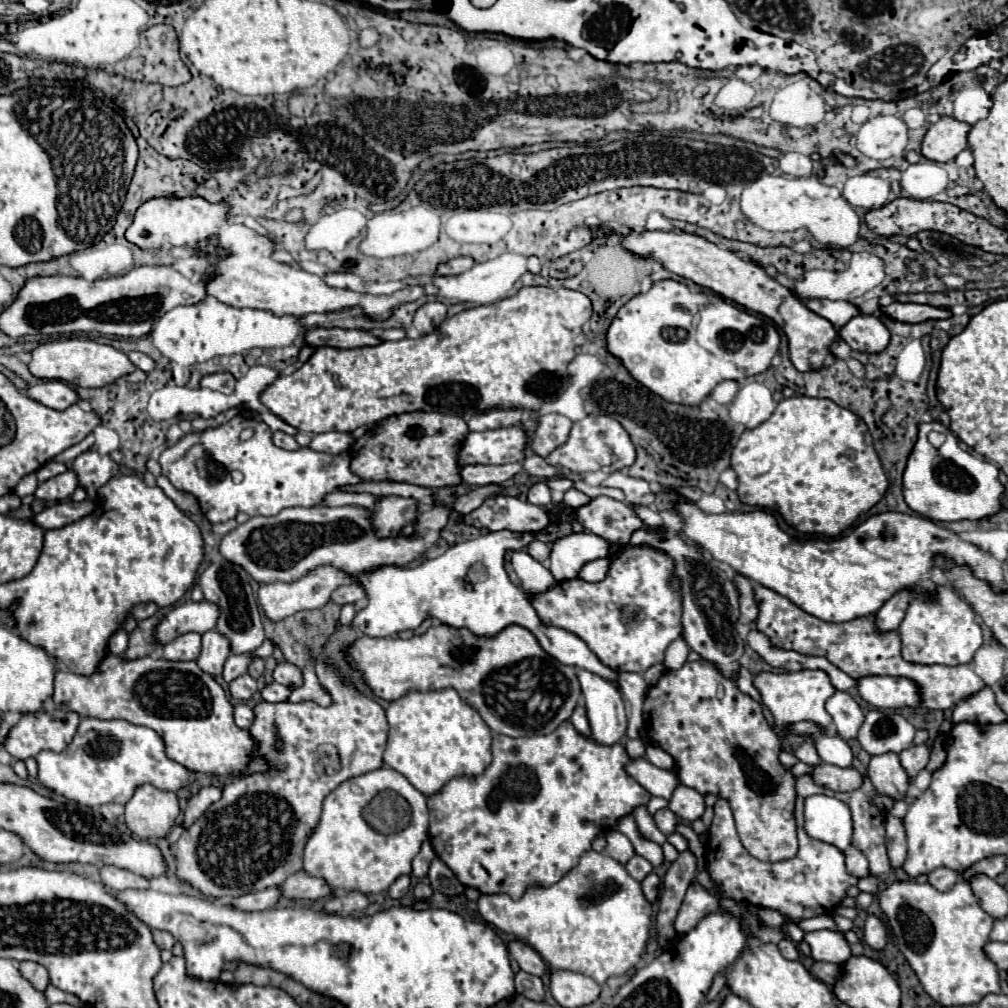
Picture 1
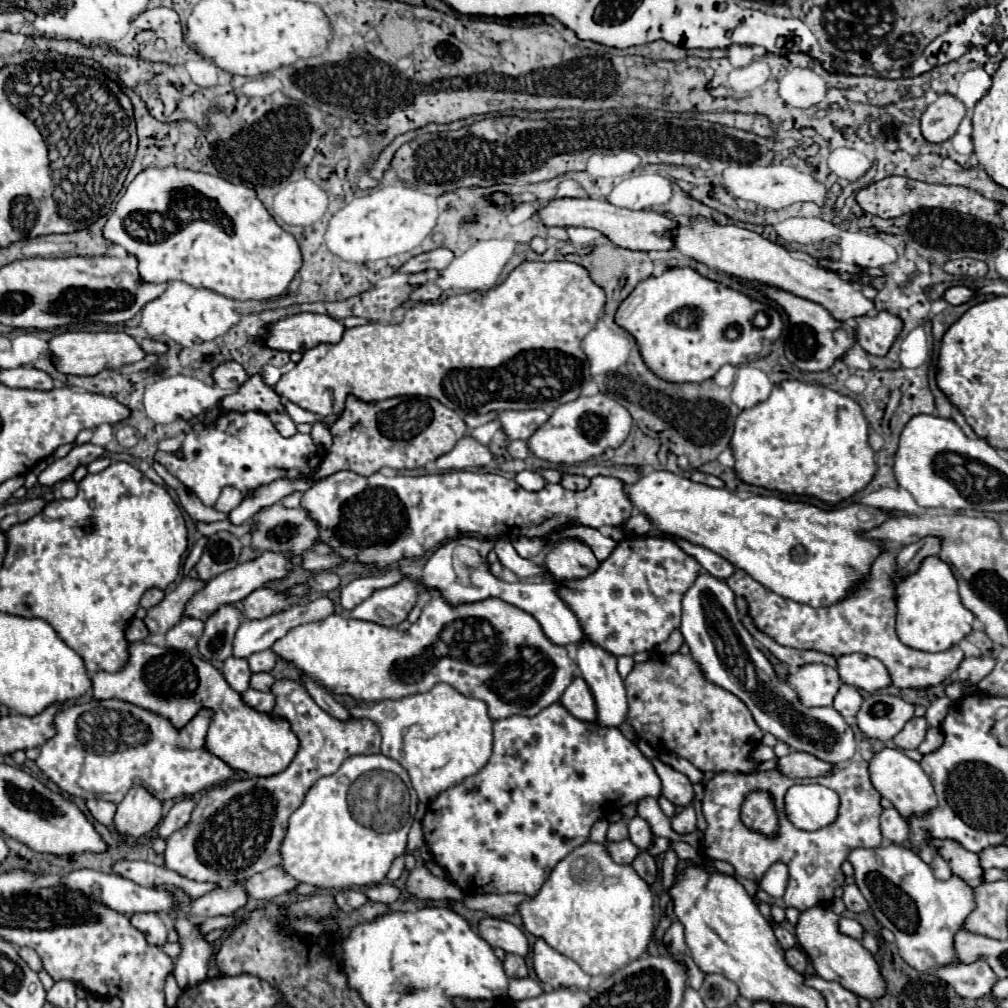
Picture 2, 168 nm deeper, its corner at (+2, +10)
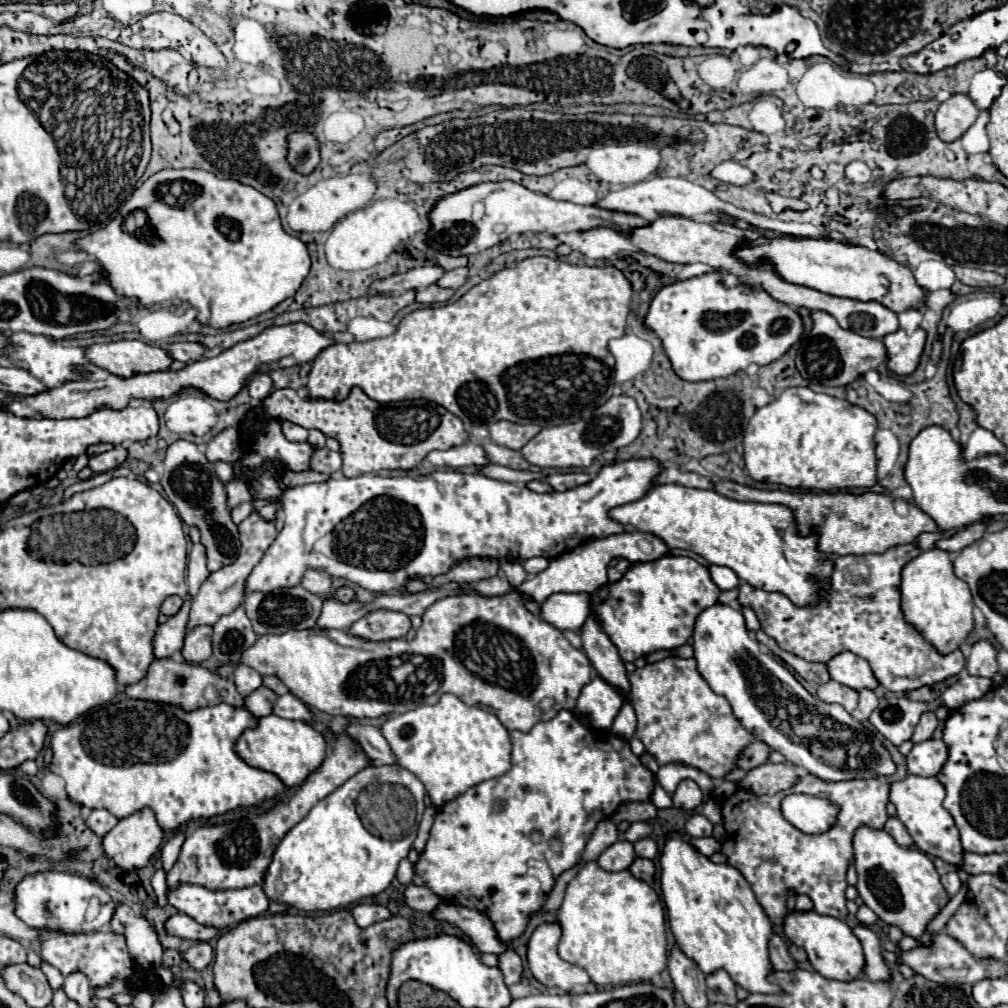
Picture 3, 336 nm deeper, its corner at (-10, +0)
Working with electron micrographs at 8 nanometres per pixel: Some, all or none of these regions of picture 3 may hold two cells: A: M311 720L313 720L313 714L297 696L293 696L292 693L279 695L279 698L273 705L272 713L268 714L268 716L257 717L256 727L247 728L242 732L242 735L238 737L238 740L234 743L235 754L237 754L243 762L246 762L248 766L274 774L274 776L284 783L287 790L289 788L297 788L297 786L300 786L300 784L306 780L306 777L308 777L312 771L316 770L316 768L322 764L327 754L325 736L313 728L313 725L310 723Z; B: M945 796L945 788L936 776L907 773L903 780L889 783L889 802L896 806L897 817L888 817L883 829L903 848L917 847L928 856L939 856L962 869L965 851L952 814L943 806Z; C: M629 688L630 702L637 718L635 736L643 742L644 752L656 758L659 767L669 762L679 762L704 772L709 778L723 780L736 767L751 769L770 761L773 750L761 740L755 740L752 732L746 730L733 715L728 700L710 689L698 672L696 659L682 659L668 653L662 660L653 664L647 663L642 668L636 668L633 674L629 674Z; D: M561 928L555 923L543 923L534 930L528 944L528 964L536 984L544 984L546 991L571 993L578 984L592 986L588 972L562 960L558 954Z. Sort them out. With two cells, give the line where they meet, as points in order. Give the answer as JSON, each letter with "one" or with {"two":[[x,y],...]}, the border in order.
{"A":{"two":[[272,713],[288,719],[306,720],[309,722]]},"B":{"two":[[897,816],[897,819],[907,829],[915,846]]},"C":{"two":[[755,741],[752,741],[741,752],[737,758],[737,766]]},"D":"one"}

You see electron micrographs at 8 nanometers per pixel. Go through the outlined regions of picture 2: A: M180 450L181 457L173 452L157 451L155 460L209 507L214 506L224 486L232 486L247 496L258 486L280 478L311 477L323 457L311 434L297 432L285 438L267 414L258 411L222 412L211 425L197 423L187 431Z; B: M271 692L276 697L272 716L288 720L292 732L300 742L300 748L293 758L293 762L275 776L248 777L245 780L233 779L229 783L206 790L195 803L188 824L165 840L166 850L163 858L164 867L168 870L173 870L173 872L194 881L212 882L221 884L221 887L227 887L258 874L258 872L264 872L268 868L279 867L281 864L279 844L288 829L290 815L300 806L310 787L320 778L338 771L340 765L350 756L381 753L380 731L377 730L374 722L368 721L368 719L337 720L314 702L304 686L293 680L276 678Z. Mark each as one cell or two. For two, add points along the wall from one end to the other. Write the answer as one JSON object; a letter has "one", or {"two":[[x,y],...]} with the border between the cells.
{"A":"one","B":"one"}

